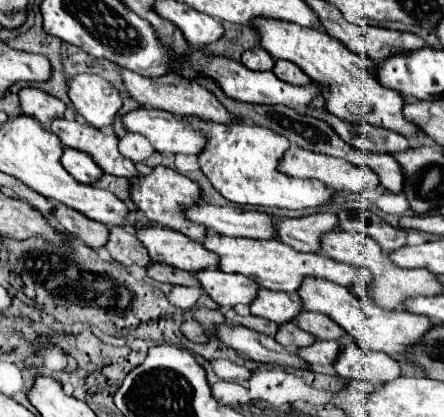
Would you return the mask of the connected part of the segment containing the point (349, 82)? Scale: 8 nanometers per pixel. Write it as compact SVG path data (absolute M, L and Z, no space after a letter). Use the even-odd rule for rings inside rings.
M262 22L262 26L256 26L256 30L262 36L262 48L266 48L276 60L294 62L304 74L320 84L322 96L326 100L324 108L330 110L330 114L346 122L370 122L380 128L394 130L396 134L402 134L406 138L418 136L420 128L414 122L406 120L402 114L406 104L404 96L378 82L378 64L368 56L350 52L344 44L328 36L324 30L310 30L294 26L290 22Z

